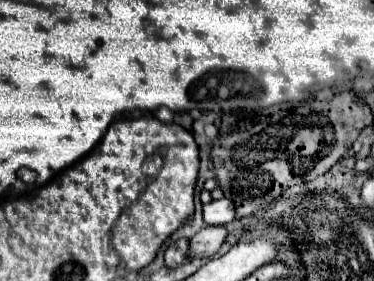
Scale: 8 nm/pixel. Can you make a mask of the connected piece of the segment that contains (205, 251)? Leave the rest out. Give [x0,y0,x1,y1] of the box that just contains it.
[188,226,226,260]

